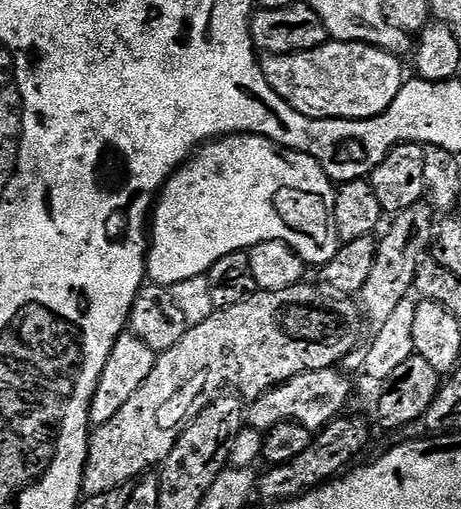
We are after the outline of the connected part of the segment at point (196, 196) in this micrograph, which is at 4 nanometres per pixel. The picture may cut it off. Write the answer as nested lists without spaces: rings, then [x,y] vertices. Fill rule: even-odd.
[[[228,135],[219,137],[201,147],[167,179],[162,186],[160,194],[152,208],[152,230],[148,235],[148,254],[146,257],[146,273],[151,284],[167,289],[174,288],[180,281],[188,281],[197,275],[206,275],[216,261],[228,257],[233,251],[246,251],[264,241],[280,241],[288,245],[302,258],[303,264],[321,269],[328,261],[336,257],[340,240],[336,229],[336,213],[334,212],[335,184],[324,173],[322,166],[308,153],[293,151],[287,147],[281,147],[273,143],[271,139],[265,139],[262,135]]]

